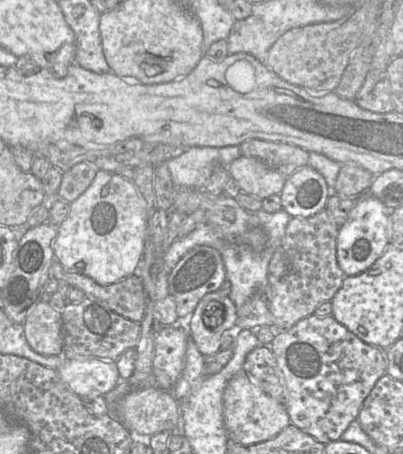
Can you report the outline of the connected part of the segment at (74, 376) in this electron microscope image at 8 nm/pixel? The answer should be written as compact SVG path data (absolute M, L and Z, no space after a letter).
M96 357L64 358L57 373L77 396L98 396L110 392L119 381L115 361Z

